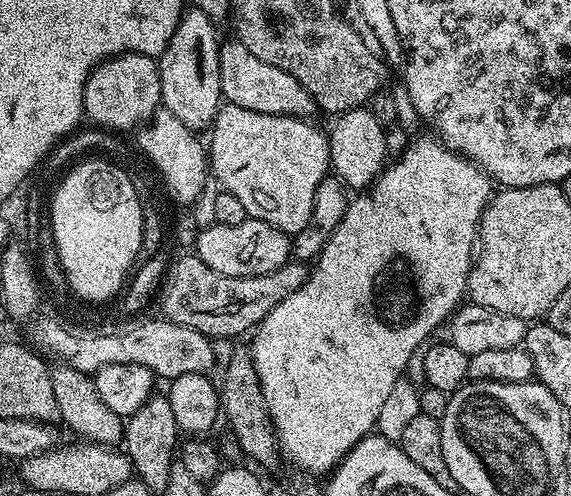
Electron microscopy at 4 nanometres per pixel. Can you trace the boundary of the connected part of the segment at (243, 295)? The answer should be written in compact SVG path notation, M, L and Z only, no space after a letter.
M194 252L178 258L167 267L161 282L162 317L173 324L193 328L212 340L235 338L247 329L248 333L263 322L285 296L293 296L293 292L305 284L309 273L306 261L289 260L273 272L265 272L265 276L221 276Z

